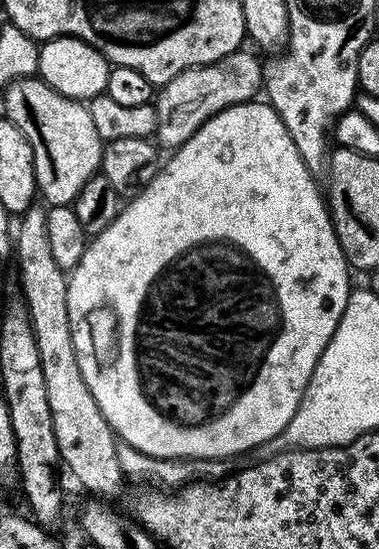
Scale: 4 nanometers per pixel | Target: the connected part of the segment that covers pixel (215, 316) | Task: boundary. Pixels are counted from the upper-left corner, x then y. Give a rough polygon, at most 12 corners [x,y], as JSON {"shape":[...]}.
{"shape":[[267,102],[68,276],[123,443],[275,441],[350,265]]}

